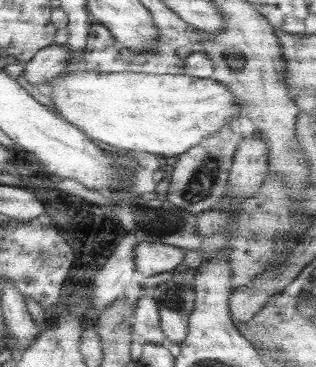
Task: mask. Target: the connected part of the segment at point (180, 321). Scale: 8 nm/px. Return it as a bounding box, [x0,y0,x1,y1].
[150,279,195,344]

